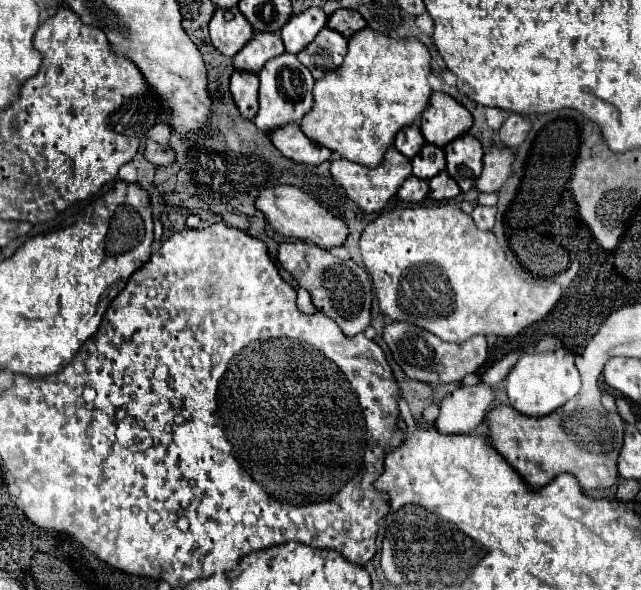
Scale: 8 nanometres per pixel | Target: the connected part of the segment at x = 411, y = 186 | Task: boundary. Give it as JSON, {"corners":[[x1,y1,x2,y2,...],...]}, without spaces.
{"corners":[[409,176,403,186,399,188,397,196,405,202,421,202,429,192,429,180,421,180,421,178,415,178,415,176]]}

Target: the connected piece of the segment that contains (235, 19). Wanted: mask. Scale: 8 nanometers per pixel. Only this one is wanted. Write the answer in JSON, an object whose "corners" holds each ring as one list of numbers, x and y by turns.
{"corners":[[237,6,217,8,209,22,209,34,213,46,221,54,233,58,239,48,243,48,243,44,253,38,253,26,247,22]]}

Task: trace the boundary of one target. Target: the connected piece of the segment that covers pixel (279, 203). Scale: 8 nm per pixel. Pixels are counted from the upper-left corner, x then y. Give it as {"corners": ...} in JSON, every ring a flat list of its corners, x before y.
{"corners":[[295,186,263,188,255,206,257,206,257,210,261,210,265,214,267,222,273,226,273,230,285,238,313,242,321,248,337,248,337,246,343,246,349,236,349,228,341,218,327,212,313,196,309,196,307,192,303,192]]}

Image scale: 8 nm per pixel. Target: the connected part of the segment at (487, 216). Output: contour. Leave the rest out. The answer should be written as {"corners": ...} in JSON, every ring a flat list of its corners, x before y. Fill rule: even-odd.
{"corners":[[475,206,471,212,479,230,491,230,495,224,495,214,497,214,495,206]]}

